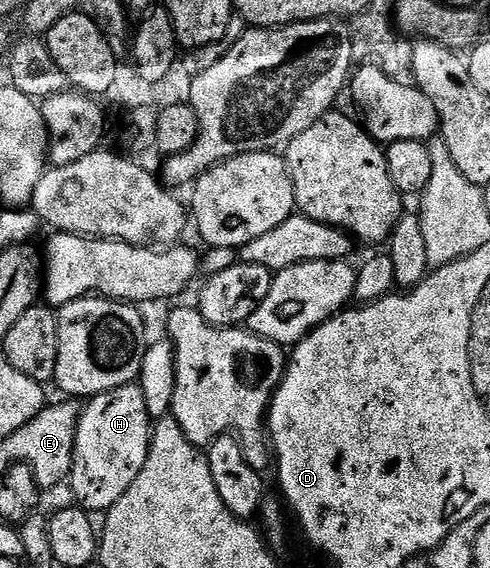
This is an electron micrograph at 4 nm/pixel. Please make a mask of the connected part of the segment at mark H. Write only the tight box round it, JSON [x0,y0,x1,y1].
[70,384,154,512]

